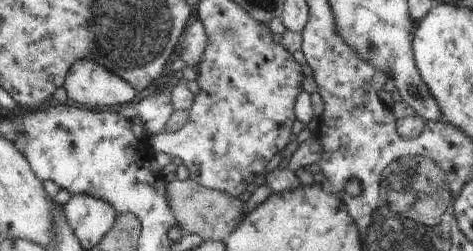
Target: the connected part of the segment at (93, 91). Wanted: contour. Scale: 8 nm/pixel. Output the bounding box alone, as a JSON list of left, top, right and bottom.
[64,59,141,110]

